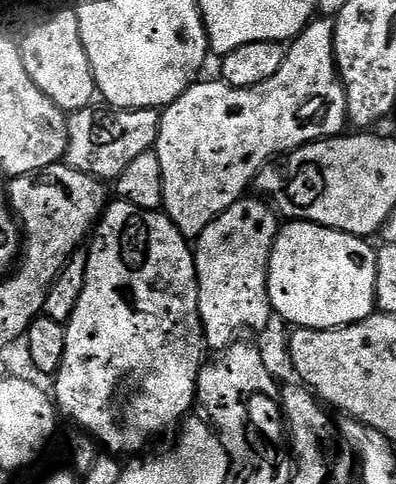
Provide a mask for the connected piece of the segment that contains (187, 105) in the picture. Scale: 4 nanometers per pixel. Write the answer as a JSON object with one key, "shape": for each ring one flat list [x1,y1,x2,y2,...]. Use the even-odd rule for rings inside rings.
{"shape":[[317,17,308,23,300,35,291,39,282,68,278,68,270,80,250,88,234,88,223,80,197,80,190,89,182,92,182,96,178,96,178,100,163,107,154,147,158,164,162,164,162,210,185,238,197,238,217,216,230,208,230,204,245,197,247,190,244,189,257,181,260,171,275,159,272,158,275,154,284,156,299,146,307,146,309,142,319,142,345,133,344,126,349,125,348,105,344,83,336,70,335,32,336,23,331,17]]}

